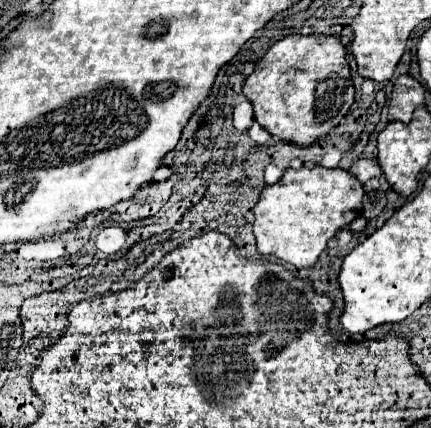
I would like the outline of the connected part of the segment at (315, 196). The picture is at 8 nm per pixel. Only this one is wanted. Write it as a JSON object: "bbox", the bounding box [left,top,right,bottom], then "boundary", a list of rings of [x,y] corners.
{"bbox":[253,166,363,268],"boundary":[[[313,166],[313,168],[287,168],[281,180],[273,186],[267,186],[261,192],[261,200],[255,204],[253,214],[253,232],[257,238],[257,250],[263,256],[277,256],[297,268],[309,268],[317,262],[319,254],[327,248],[327,242],[345,226],[349,226],[357,216],[361,216],[363,208],[363,184],[347,170],[335,168],[323,168],[323,166]]]}

